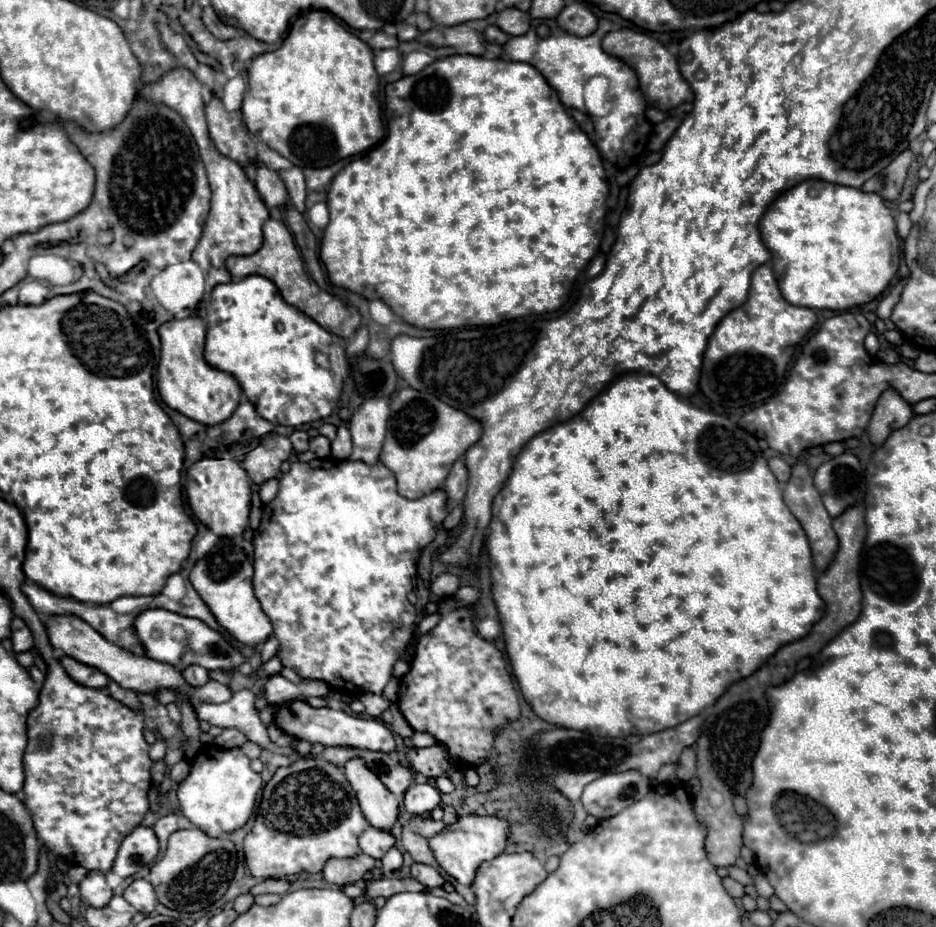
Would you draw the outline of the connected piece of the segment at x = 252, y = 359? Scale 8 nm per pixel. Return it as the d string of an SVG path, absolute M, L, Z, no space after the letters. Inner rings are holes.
M247 276L239 282L217 284L211 292L209 308L204 318L206 324L205 360L217 370L229 372L241 384L245 396L255 404L259 416L273 424L301 426L327 418L339 402L343 380L347 376L345 340L323 330L315 320L297 308L289 306L277 286L263 276ZM315 352L329 356L329 368L315 364Z

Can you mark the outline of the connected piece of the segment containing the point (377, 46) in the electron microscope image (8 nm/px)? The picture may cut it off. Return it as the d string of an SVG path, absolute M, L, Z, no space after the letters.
M375 32L369 40L369 46L373 50L383 50L383 48L397 48L399 46L399 40L397 36L389 36L385 32Z

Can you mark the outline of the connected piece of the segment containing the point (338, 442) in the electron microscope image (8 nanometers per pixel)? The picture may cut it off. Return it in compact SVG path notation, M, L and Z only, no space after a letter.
M347 426L337 428L337 438L331 444L331 452L333 452L333 458L339 458L339 460L345 460L351 454L351 434Z

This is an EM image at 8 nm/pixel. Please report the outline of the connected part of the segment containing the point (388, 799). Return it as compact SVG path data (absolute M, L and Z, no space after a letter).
M361 760L347 762L343 772L357 794L359 806L367 822L373 828L389 832L399 816L399 800L381 784L381 780Z

